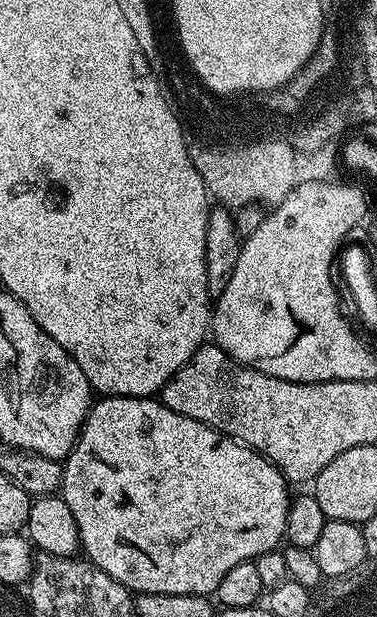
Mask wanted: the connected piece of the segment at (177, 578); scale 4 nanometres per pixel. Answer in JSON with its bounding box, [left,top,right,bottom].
[59,396,291,595]

